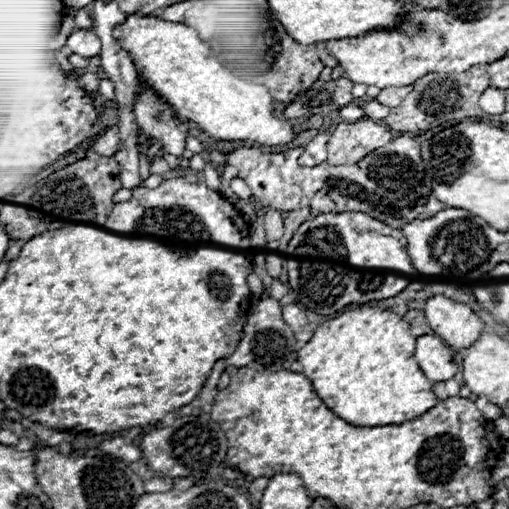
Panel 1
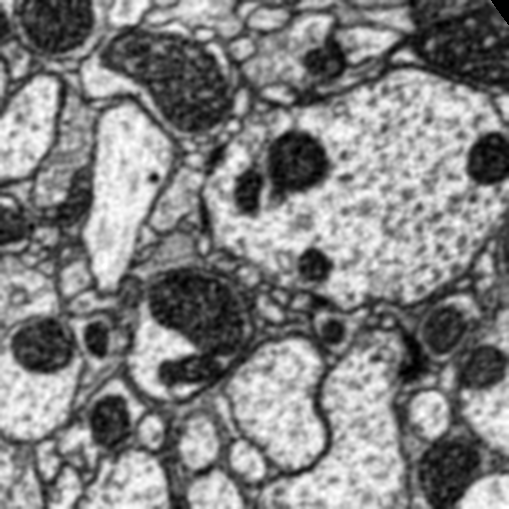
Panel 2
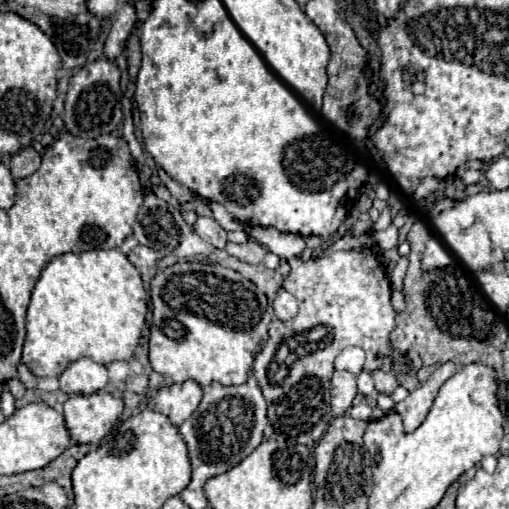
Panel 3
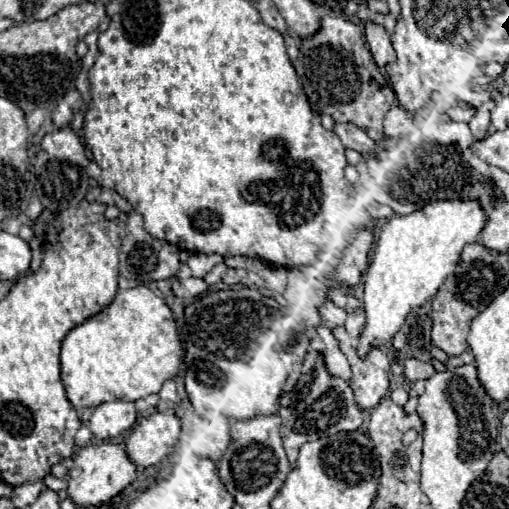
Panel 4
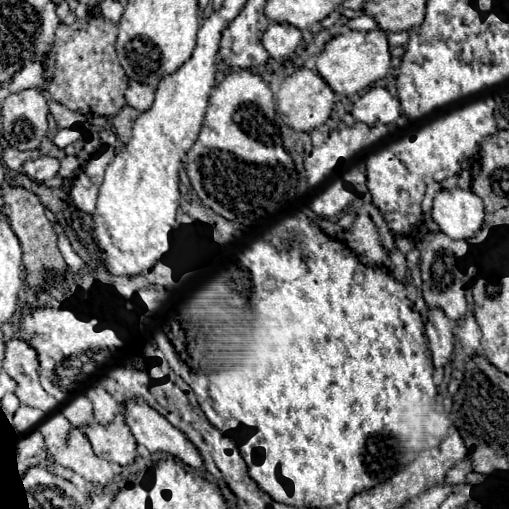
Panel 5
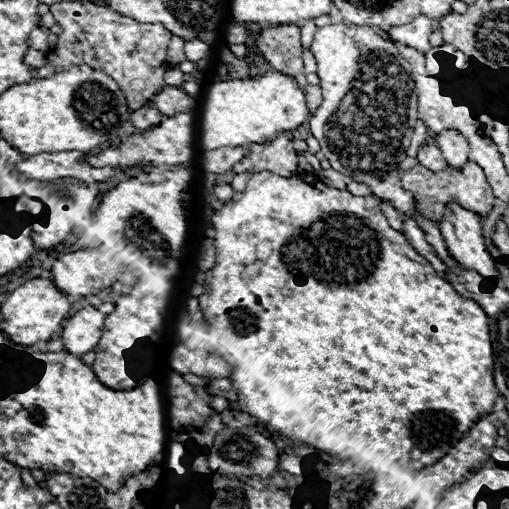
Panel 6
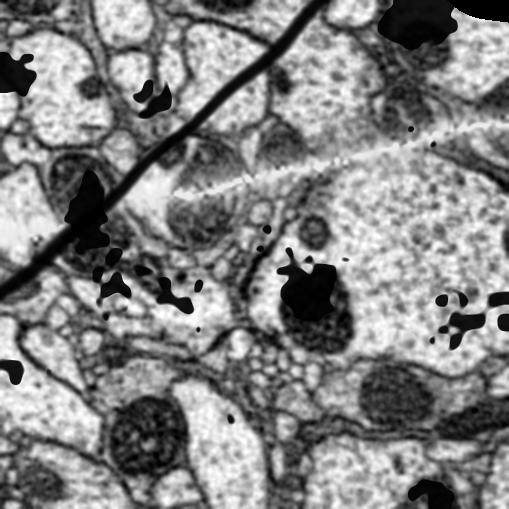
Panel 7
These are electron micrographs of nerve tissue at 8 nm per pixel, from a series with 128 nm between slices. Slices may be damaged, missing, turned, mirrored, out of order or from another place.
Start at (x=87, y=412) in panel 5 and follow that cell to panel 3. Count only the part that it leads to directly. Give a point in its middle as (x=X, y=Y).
(x=387, y=1)

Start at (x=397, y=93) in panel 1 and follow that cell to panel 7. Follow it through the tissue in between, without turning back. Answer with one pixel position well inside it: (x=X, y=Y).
(x=56, y=319)

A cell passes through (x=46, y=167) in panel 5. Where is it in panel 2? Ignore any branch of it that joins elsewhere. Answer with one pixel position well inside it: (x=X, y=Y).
(x=74, y=134)

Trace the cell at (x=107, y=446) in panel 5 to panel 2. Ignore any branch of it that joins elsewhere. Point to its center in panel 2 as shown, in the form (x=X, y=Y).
(x=302, y=54)

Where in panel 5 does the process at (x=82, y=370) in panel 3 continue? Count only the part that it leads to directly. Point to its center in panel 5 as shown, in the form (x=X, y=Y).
(x=379, y=104)

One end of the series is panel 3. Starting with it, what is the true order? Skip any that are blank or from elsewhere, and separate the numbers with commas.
3, 7, 1, 4, 2, 6, 5

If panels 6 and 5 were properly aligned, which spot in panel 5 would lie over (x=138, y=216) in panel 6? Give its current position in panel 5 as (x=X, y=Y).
(x=250, y=118)

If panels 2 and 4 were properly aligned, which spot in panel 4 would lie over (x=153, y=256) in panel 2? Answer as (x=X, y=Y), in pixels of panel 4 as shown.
(x=331, y=319)

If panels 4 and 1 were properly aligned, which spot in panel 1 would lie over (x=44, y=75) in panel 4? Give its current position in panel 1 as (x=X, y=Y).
(x=103, y=480)

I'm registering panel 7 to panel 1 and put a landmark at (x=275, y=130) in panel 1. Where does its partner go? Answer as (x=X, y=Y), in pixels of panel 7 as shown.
(x=167, y=349)

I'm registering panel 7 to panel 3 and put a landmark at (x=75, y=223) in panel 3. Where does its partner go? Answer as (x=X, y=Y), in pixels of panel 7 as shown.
(x=302, y=69)

